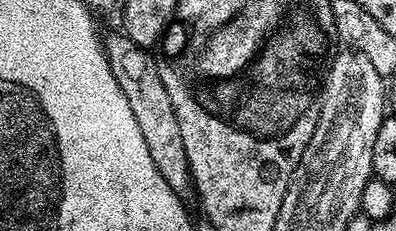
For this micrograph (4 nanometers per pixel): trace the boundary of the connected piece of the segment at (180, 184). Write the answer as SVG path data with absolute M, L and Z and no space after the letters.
M123 34L112 36L103 41L104 53L108 56L110 68L118 78L118 86L122 86L122 94L126 94L126 102L130 102L130 111L134 114L134 122L138 122L138 131L146 141L146 150L150 150L150 159L166 184L182 198L191 197L194 192L192 171L186 158L186 146L182 142L182 130L178 126L178 118L174 114L174 106L170 103L170 94L166 94L166 86L162 86L162 78L158 74L158 66L151 51L139 48L130 38Z

